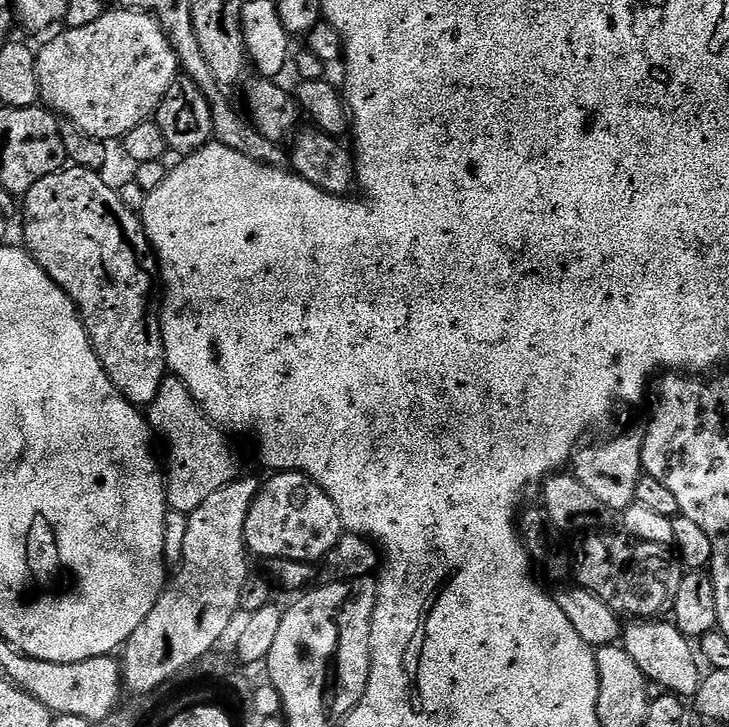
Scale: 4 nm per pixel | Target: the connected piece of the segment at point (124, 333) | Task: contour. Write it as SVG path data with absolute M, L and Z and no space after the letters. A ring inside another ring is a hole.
M65 166L59 172L50 174L42 178L42 182L34 182L34 186L29 192L25 192L22 197L22 216L24 212L24 241L23 247L36 259L38 266L50 274L50 278L55 284L71 298L76 304L76 309L80 312L80 320L84 328L88 331L88 337L92 343L92 348L98 354L110 382L117 390L124 395L131 404L137 406L147 406L156 401L158 390L162 386L164 377L169 371L168 360L164 357L164 343L160 333L160 313L158 311L158 261L156 253L152 250L152 243L148 241L148 235L144 232L144 225L140 222L140 217L135 211L124 205L124 200L100 177L99 171L91 168L78 168L75 166Z

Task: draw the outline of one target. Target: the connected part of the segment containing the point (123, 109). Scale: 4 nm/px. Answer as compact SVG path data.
M117 7L115 11L105 11L104 16L90 26L65 27L64 32L36 52L43 107L105 142L119 141L143 120L153 119L166 90L178 79L176 55L156 17L134 8Z

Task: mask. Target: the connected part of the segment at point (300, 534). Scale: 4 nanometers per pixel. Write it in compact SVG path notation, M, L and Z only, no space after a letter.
M276 472L267 481L260 485L260 493L254 498L250 506L250 514L246 514L246 526L244 527L244 547L253 557L261 556L264 562L277 560L278 558L290 558L294 562L306 562L315 565L316 560L323 561L327 558L334 546L338 546L340 537L345 535L346 529L340 515L338 506L304 472Z

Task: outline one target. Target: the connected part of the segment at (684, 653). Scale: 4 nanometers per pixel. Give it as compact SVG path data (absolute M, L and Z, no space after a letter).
M653 618L629 623L632 625L629 628L627 625L622 632L623 648L634 658L646 680L660 687L657 689L681 698L695 697L702 679L702 664L694 651L693 641L683 636L672 622L664 622L663 619Z

